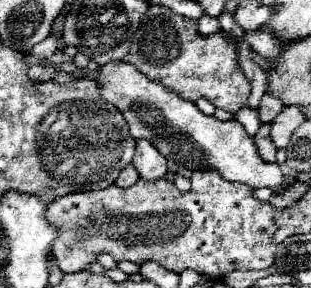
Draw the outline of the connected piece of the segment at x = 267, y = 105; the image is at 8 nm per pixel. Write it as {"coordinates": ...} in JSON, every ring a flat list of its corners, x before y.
{"coordinates":[[265,92,263,98,261,98,261,104,259,104,259,116,261,116,261,122,273,122,273,118,283,110,283,102,279,98,275,98,271,92]]}

